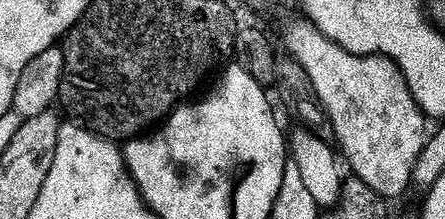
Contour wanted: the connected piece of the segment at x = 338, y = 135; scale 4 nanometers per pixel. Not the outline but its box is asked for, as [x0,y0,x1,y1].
[284,18,426,197]

